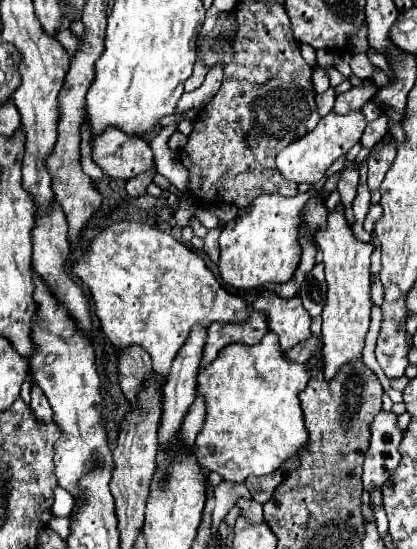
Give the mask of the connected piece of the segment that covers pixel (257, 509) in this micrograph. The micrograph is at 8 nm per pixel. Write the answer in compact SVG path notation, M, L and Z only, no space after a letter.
M240 498L240 500L238 500L238 506L240 506L242 514L244 514L250 522L254 522L254 524L262 522L262 504L258 504L258 502L252 500L252 498Z

